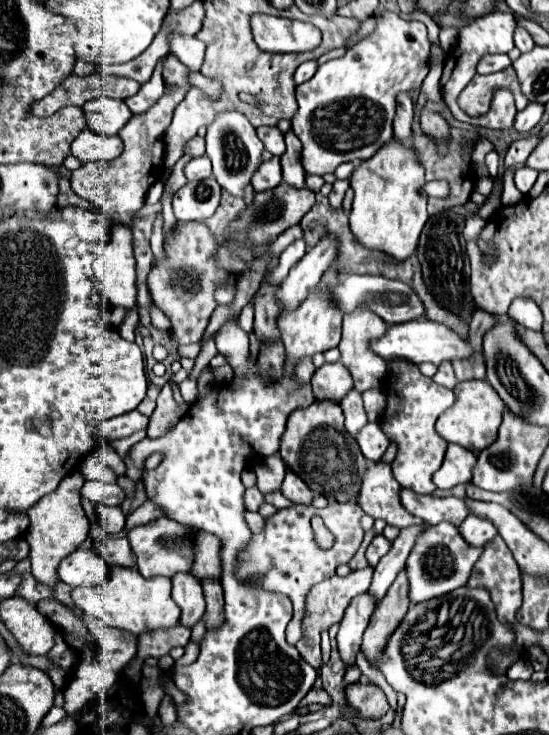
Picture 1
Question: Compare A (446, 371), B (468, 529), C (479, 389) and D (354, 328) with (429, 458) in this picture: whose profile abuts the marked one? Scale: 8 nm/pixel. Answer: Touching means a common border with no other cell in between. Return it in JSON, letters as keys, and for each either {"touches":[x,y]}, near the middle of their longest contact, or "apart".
{"A":{"touches":[441,385]},"B":"apart","C":{"touches":[440,415]},"D":{"touches":[386,374]}}

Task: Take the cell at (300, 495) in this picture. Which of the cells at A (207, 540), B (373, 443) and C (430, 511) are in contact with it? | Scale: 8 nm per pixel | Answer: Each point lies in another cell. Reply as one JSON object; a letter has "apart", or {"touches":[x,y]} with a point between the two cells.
{"A":"apart","B":"apart","C":"apart"}

